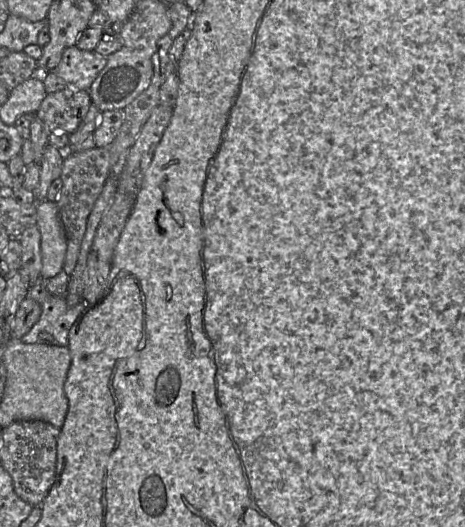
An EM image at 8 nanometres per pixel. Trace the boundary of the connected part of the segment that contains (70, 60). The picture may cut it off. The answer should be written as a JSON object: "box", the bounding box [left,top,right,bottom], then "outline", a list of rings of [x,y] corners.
{"box":[55,45,106,91],"outline":[[[74,45],[64,50],[55,72],[67,86],[88,91],[106,64],[106,57]]]}

